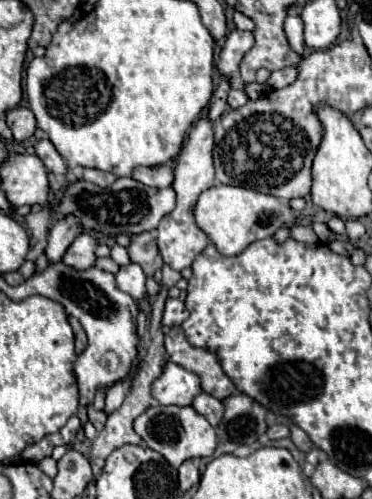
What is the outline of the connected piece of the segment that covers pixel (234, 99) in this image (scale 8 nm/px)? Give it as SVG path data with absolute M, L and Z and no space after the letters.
M242 87L242 89L230 89L230 93L228 93L228 105L230 105L232 109L242 107L246 101L248 101L248 97L246 97L244 87Z

